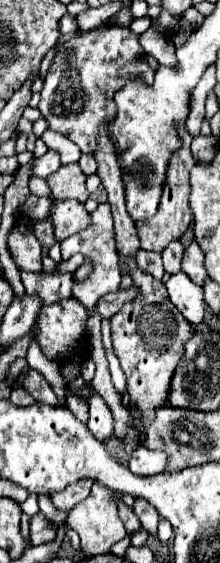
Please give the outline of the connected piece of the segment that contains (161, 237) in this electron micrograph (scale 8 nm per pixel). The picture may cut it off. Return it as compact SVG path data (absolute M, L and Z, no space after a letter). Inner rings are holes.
M175 126L179 140L181 140L181 148L169 158L167 162L167 172L165 172L165 184L163 184L163 194L161 194L161 202L157 208L157 214L153 218L147 218L143 222L137 222L137 234L141 240L141 248L143 250L151 250L151 252L163 252L167 248L169 242L179 240L189 224L191 224L191 208L189 208L189 196L191 196L191 184L189 184L189 170L191 166L195 166L195 158L189 150L191 146L191 134L187 132L185 126Z

